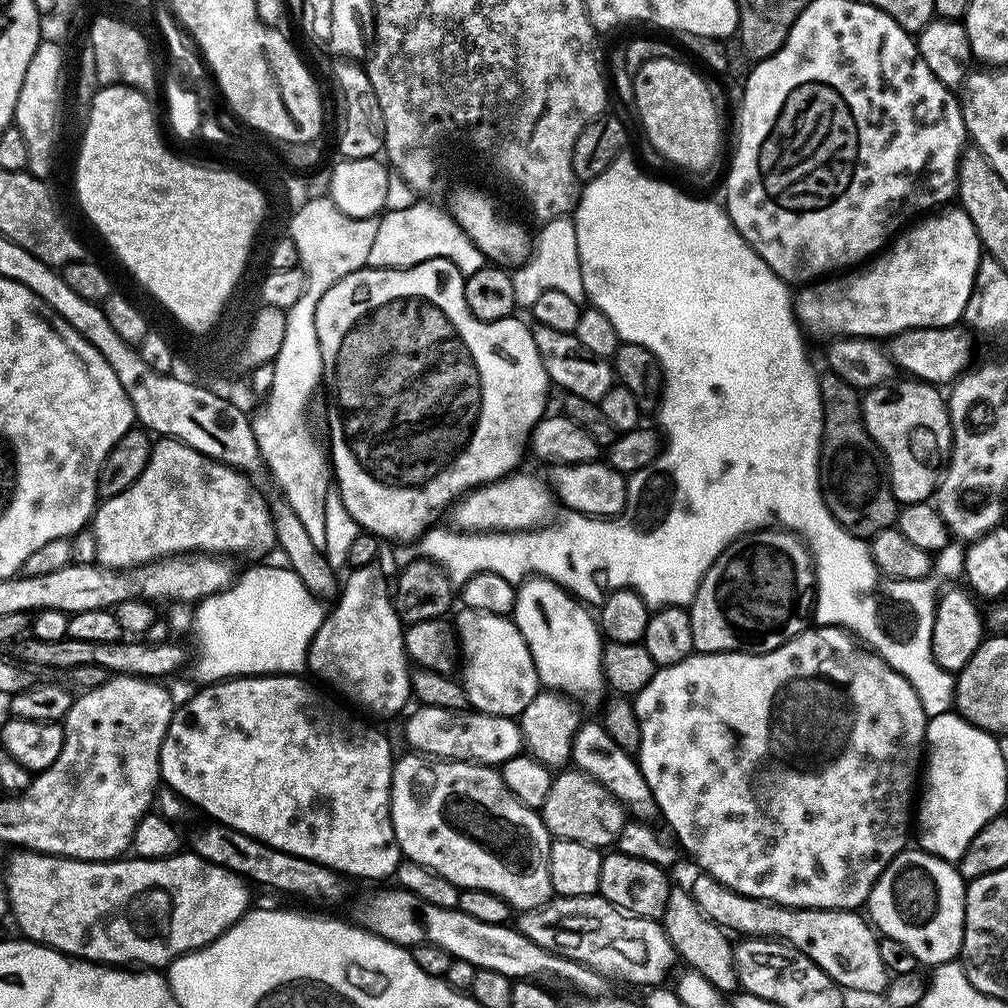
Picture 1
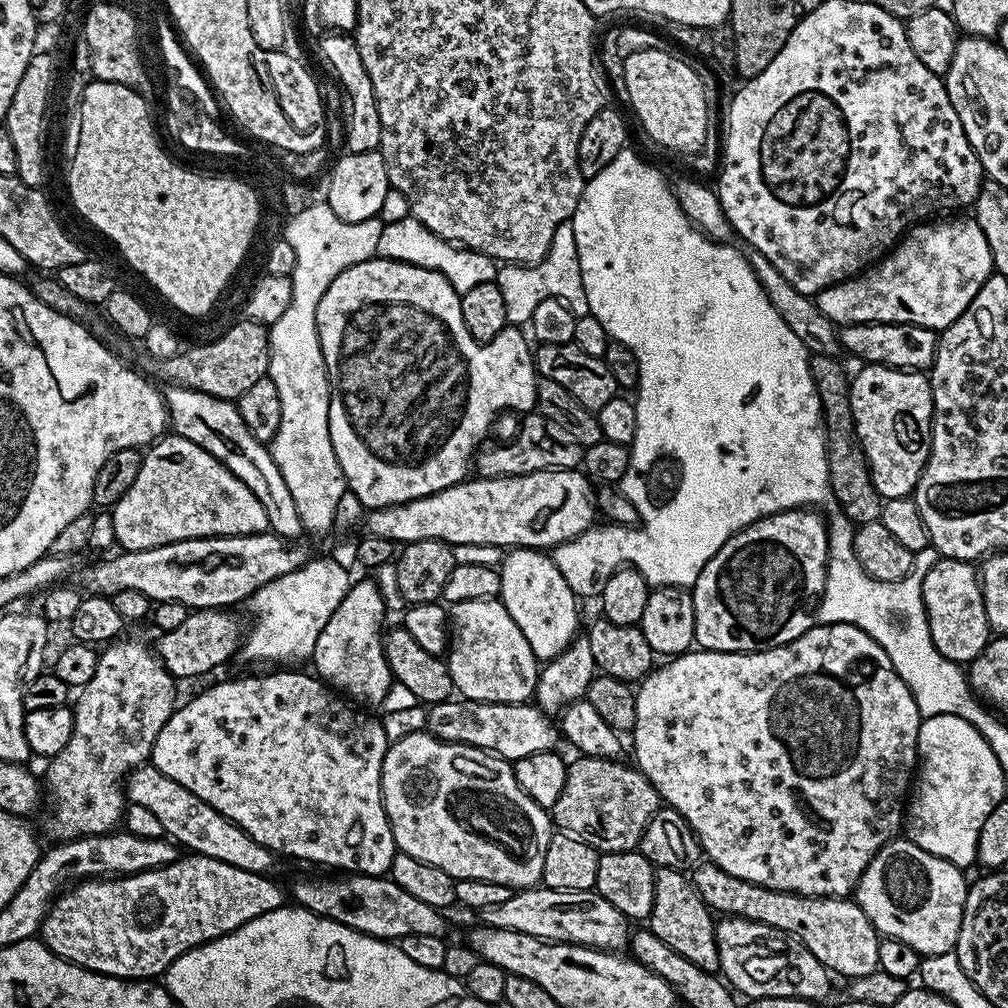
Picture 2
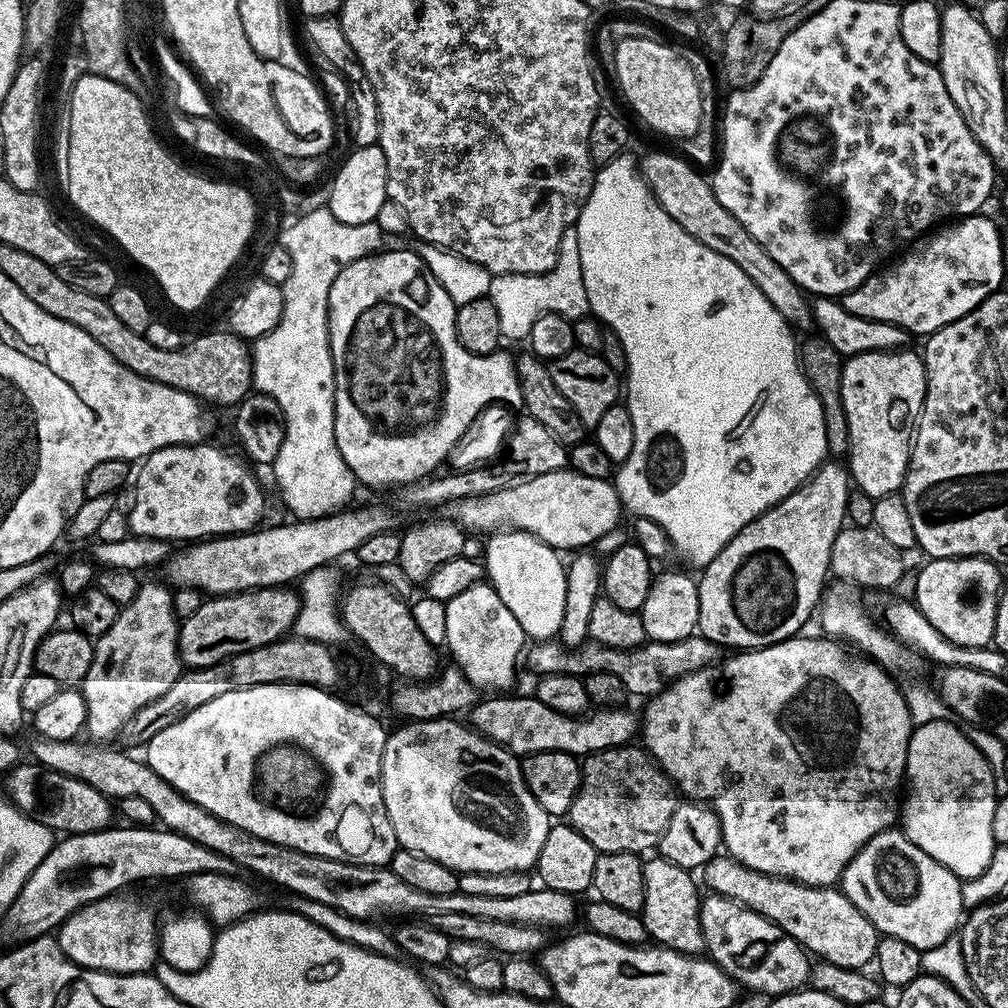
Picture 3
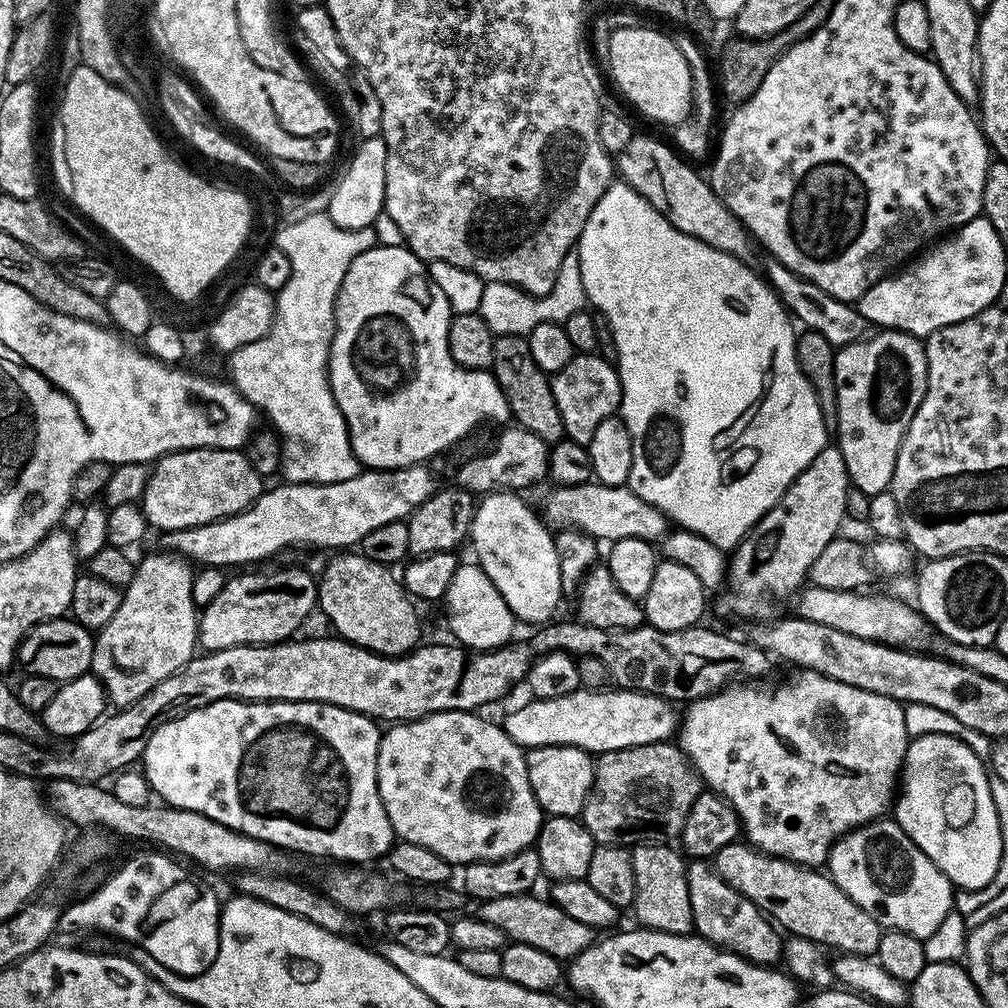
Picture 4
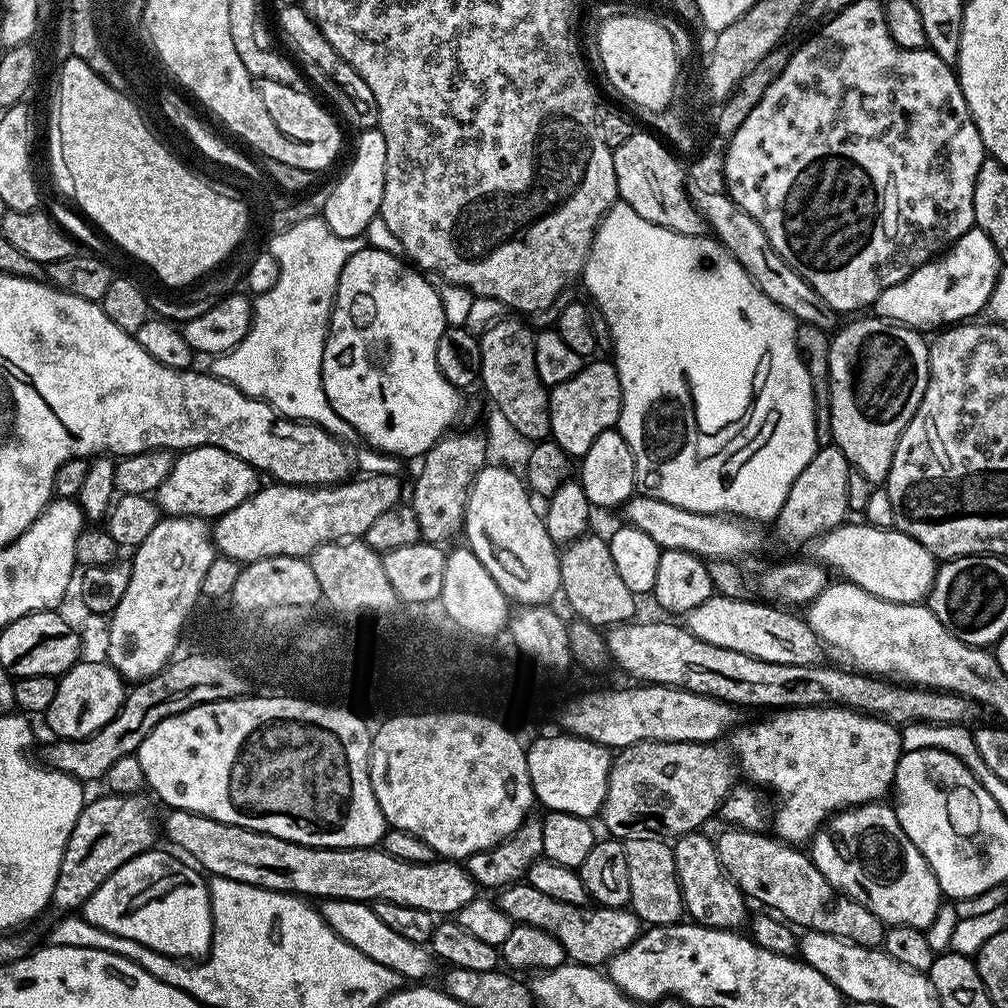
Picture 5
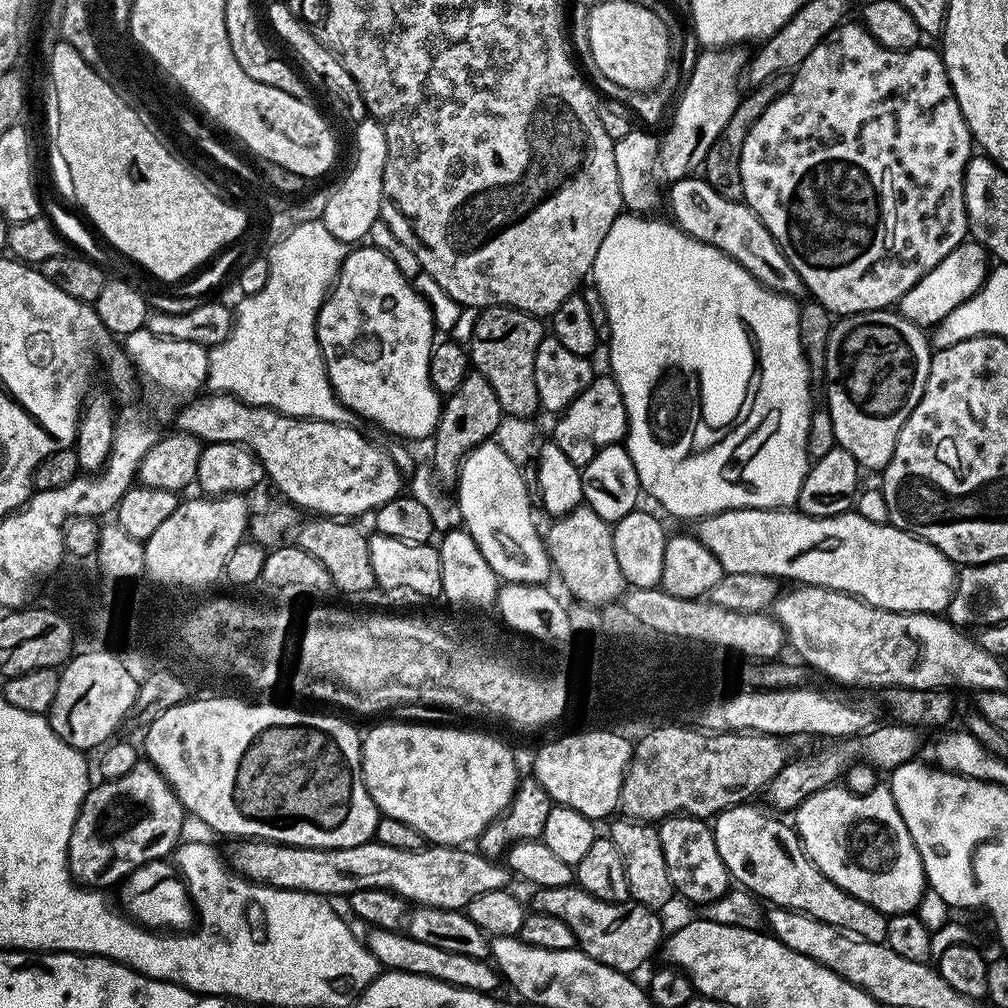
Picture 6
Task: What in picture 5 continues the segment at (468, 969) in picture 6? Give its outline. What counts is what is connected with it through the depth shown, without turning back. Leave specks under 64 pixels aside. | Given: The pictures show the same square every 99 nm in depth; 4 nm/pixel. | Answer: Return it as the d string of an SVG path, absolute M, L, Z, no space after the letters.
M321 899L318 911L324 921L354 950L366 954L366 958L374 958L382 966L390 966L400 977L408 982L424 982L428 975L438 967L431 947L410 942L410 938L402 938L402 934L390 930L382 918L378 918L375 907L363 900L329 900Z

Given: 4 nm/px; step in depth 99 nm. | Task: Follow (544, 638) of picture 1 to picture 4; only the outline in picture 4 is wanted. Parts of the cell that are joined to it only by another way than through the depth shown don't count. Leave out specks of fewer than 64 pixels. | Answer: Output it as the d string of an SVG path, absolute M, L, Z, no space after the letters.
M512 490L487 493L477 503L476 512L472 516L472 531L470 533L470 545L476 551L475 559L480 568L489 576L490 582L501 592L506 606L512 611L515 619L532 624L531 626L543 626L553 619L556 607L562 601L560 591L560 567L558 566L558 554L553 533L539 515L536 516L528 509L528 504L523 500L523 495Z

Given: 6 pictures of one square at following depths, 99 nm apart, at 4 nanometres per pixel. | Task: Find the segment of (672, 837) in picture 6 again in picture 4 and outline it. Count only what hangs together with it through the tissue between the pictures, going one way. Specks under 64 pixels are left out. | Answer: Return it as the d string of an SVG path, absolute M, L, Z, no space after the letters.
M693 859L688 864L688 885L690 886L690 910L695 935L709 940L728 952L749 960L752 964L776 966L781 963L784 943L777 925L761 912L750 898L738 894L715 872L707 860Z

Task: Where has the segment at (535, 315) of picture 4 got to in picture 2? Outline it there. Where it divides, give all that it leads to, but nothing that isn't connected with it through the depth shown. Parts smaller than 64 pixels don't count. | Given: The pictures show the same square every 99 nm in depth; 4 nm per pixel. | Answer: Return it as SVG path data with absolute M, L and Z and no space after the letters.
M571 221L558 226L554 234L554 242L539 263L536 265L503 265L497 271L496 283L504 296L507 318L511 325L522 326L529 323L538 303L550 297L563 300L576 316L591 315L585 286L582 284L581 264L578 262L577 242L574 239Z

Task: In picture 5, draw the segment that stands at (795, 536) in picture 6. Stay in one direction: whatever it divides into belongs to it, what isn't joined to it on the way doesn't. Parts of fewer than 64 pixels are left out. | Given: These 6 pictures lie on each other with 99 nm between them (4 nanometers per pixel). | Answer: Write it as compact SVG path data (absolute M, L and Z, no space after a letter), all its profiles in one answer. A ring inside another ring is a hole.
M651 494L633 495L622 506L625 520L631 527L645 531L662 550L678 549L694 553L703 560L740 560L762 544L761 534L753 525L717 513L692 512L673 503L662 502ZM845 522L831 531L816 538L811 545L813 559L827 569L840 572L843 579L851 584L862 586L870 594L886 601L898 601L900 604L912 604L923 601L933 586L938 567L936 558L916 539L895 528L876 528L867 522L852 524Z

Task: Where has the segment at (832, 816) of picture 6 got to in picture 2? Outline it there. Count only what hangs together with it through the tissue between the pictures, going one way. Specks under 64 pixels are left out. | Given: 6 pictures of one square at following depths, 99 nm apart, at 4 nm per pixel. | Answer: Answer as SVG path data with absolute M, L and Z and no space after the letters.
M897 838L890 841L886 846L882 846L882 850L878 854L874 854L874 858L870 862L870 866L866 866L866 870L862 874L862 878L856 884L854 899L860 905L860 909L866 914L866 918L870 918L870 922L876 928L877 933L884 938L898 938L902 942L906 942L906 946L914 946L914 950L920 952L921 957L937 956L943 952L950 952L955 949L956 939L960 937L960 927L962 926L962 914L964 913L964 903L968 897L969 881L964 881L965 873L961 869L955 868L950 862L946 862L942 858L938 858L934 854L930 854L926 850L922 850L914 843L911 838Z

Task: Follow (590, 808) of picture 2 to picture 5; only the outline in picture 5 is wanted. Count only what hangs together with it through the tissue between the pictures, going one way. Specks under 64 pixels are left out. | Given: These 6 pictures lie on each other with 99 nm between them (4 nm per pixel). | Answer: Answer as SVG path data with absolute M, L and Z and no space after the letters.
M643 740L637 744L631 744L625 748L619 749L613 755L612 769L610 770L610 778L608 779L608 785L606 786L606 798L604 799L604 805L600 807L598 813L599 819L604 819L604 828L609 837L618 840L629 840L630 838L654 838L655 836L661 838L675 838L678 836L685 836L691 832L701 831L711 816L715 817L720 810L720 804L725 800L734 787L734 781L732 781L732 768L734 772L734 760L727 756L722 749L716 748L715 743L711 744L695 744L694 742L662 742L661 740Z

